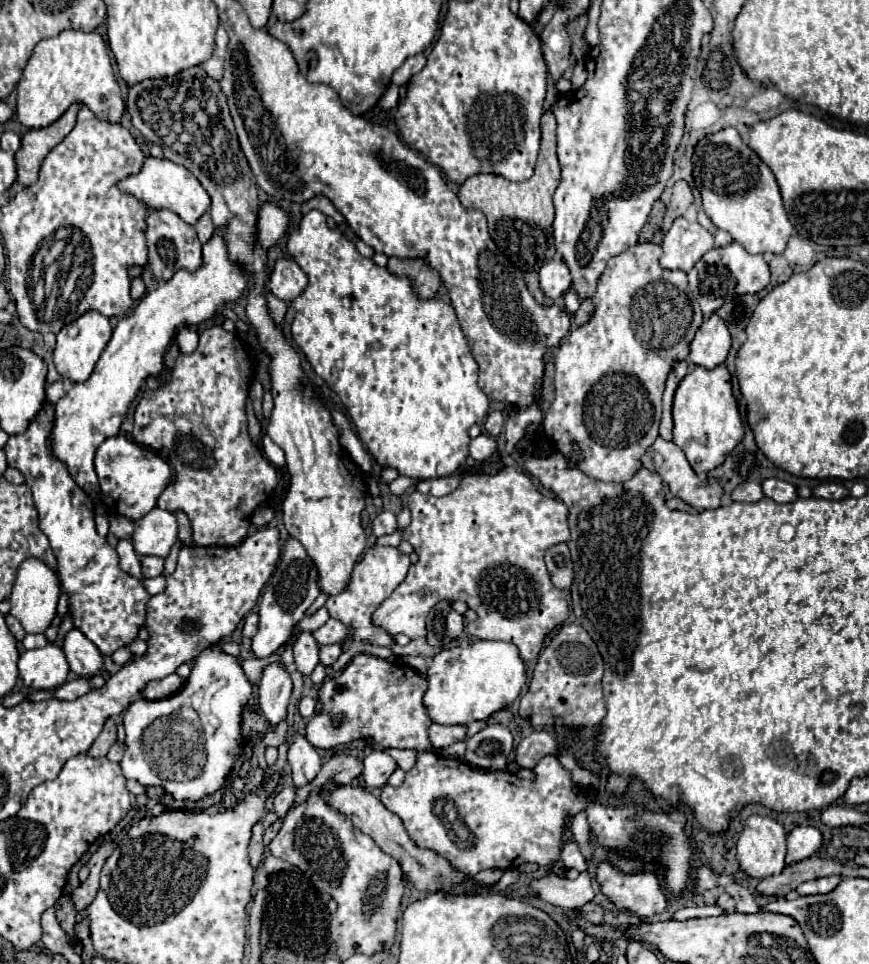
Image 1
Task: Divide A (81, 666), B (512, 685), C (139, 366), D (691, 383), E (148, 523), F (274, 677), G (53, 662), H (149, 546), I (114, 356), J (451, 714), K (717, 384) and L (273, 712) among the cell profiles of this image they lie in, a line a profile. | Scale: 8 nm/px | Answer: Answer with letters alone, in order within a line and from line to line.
A
B J
C I
D K
E H
F L
G

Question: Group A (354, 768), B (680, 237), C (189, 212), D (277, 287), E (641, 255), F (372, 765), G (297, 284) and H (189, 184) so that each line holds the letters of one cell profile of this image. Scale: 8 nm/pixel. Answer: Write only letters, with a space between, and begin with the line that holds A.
A
B
C H
D G
E
F

